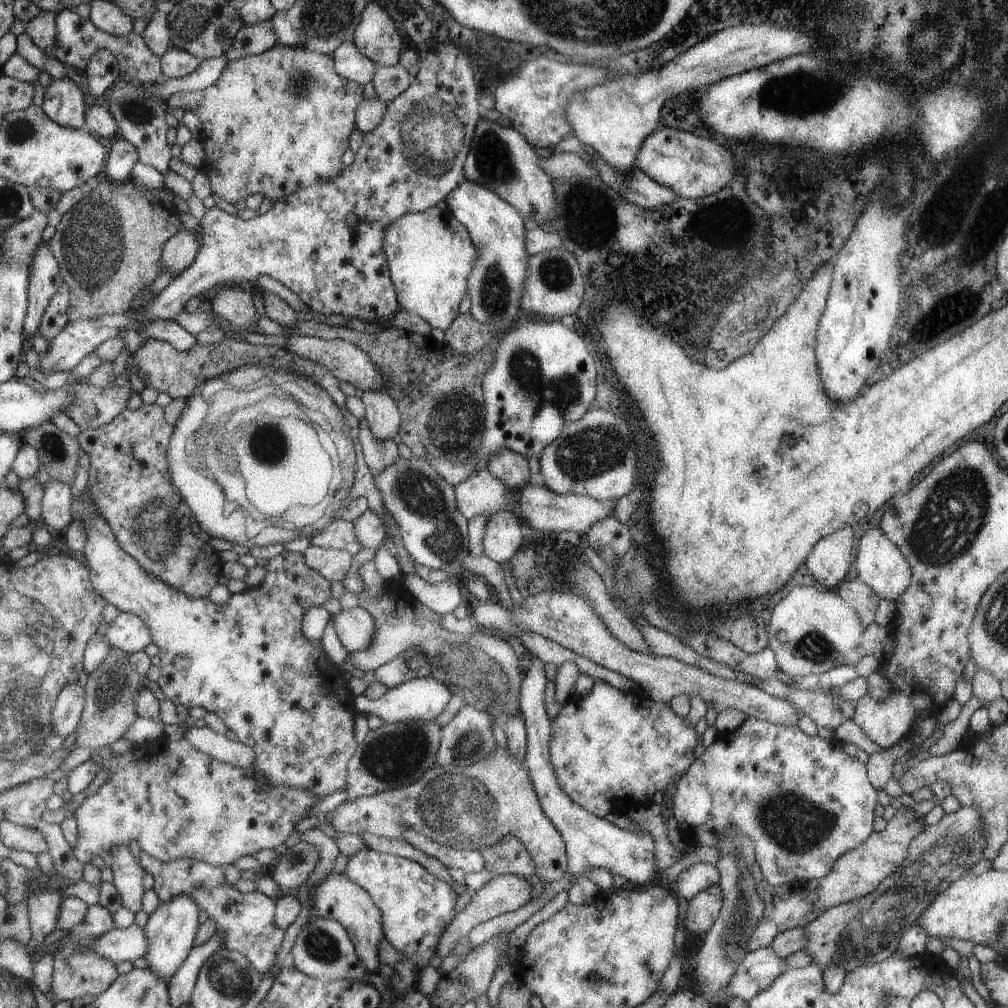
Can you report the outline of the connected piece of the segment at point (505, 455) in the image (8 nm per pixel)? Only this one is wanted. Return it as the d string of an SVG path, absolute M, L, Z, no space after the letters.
M502 449L487 460L487 469L509 487L519 489L529 483L529 459L513 450Z

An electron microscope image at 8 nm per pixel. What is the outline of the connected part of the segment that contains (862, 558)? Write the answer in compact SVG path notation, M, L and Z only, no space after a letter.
M881 528L865 530L859 537L858 556L855 562L857 576L864 581L880 599L895 601L912 581L913 569L909 559L893 543Z

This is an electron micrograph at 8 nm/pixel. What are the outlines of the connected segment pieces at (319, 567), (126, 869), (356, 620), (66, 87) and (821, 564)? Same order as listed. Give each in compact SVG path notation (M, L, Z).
M310 545L303 552L306 566L319 572L330 582L340 582L350 570L353 554L340 549L325 549Z
M119 846L113 848L112 867L116 880L114 884L124 901L124 907L129 908L135 914L143 905L142 877L146 874L145 869L138 859L130 852L130 847Z
M362 606L331 614L340 642L348 653L364 650L376 632L376 616Z
M53 78L45 90L43 107L50 118L71 129L88 129L87 96L74 80Z
M850 526L838 529L817 542L810 552L806 566L813 578L826 588L836 590L836 584L848 574L854 560L854 532Z

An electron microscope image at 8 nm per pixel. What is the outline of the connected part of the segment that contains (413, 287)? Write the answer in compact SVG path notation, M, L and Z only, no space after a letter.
M440 201L426 210L395 218L385 228L383 251L389 262L400 308L423 318L432 328L448 329L459 316L460 302L469 290L468 274L471 274L479 254L468 228L457 219L445 201Z

